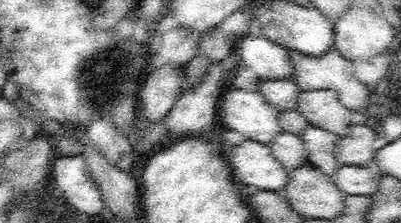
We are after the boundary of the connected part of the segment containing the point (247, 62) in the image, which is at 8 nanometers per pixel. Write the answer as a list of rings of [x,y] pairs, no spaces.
[[[252,31],[250,35],[244,35],[244,39],[240,41],[240,45],[236,45],[236,55],[240,57],[238,61],[238,71],[246,69],[246,71],[254,71],[258,75],[260,81],[276,81],[276,79],[292,79],[294,77],[294,65],[292,65],[292,51],[272,43],[270,39],[260,37],[256,31]]]

